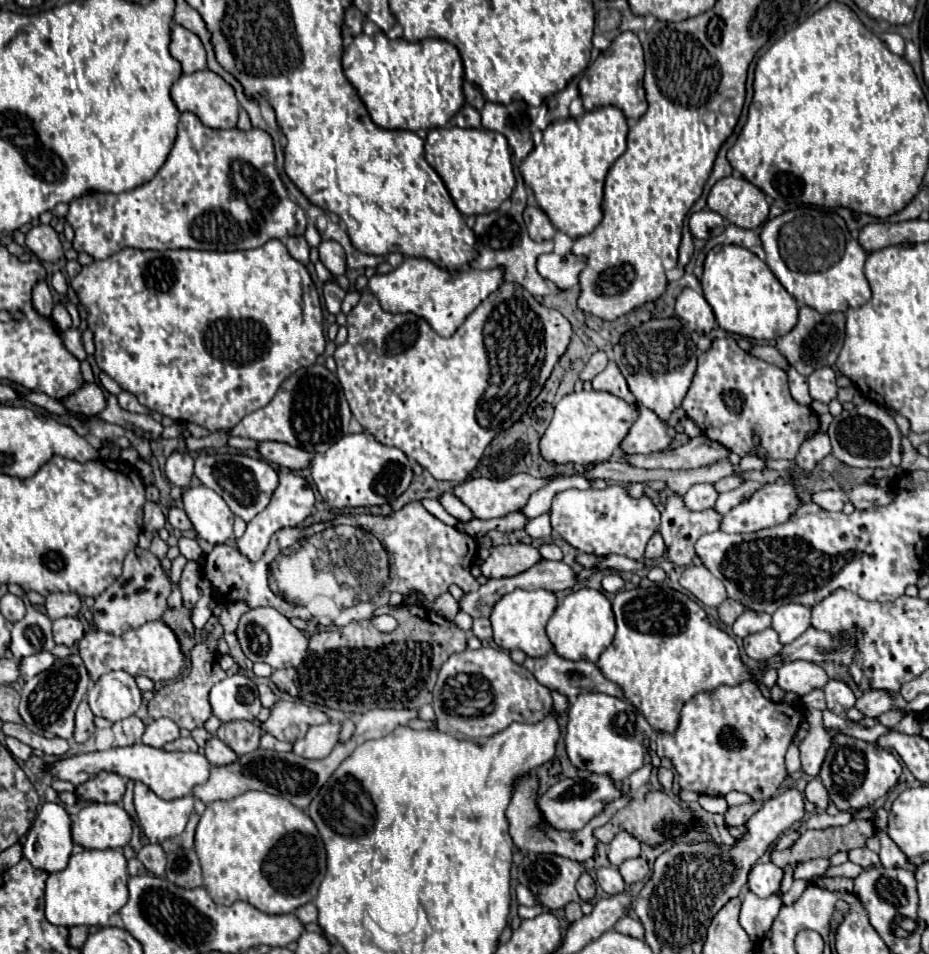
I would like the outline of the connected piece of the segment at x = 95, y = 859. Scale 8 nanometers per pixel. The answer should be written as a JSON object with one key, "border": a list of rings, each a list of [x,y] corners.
{"border":[[[83,850],[81,854],[73,854],[69,864],[61,872],[53,872],[47,878],[45,888],[45,916],[55,926],[89,926],[101,928],[107,926],[109,916],[119,912],[119,908],[127,902],[127,860],[119,850]]]}

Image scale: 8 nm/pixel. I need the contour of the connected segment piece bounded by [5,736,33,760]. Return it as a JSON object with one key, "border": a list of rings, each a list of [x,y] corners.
{"border":[[[7,736],[5,742],[7,742],[9,752],[11,752],[17,760],[29,760],[29,756],[33,754],[33,748],[31,748],[31,746],[27,746],[27,744],[23,744],[23,742],[11,738],[11,736]]]}

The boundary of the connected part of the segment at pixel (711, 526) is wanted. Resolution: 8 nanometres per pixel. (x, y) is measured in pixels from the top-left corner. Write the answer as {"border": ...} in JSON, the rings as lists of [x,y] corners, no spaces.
{"border":[[[673,492],[671,496],[667,496],[665,500],[665,512],[661,516],[661,536],[665,540],[665,546],[669,548],[667,552],[667,558],[669,562],[673,562],[675,566],[679,568],[687,568],[693,564],[693,558],[697,556],[695,552],[695,542],[707,534],[707,532],[715,532],[721,528],[721,520],[723,520],[723,514],[717,512],[715,508],[707,508],[707,510],[701,510],[701,512],[693,512],[685,506],[683,502],[683,496]]]}

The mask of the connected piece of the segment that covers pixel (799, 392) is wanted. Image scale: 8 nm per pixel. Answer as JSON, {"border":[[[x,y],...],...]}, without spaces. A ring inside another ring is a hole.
{"border":[[[793,366],[787,368],[787,376],[789,376],[789,388],[791,388],[791,396],[799,402],[809,406],[811,404],[811,396],[809,396],[809,386],[807,386],[807,378],[801,376]]]}

